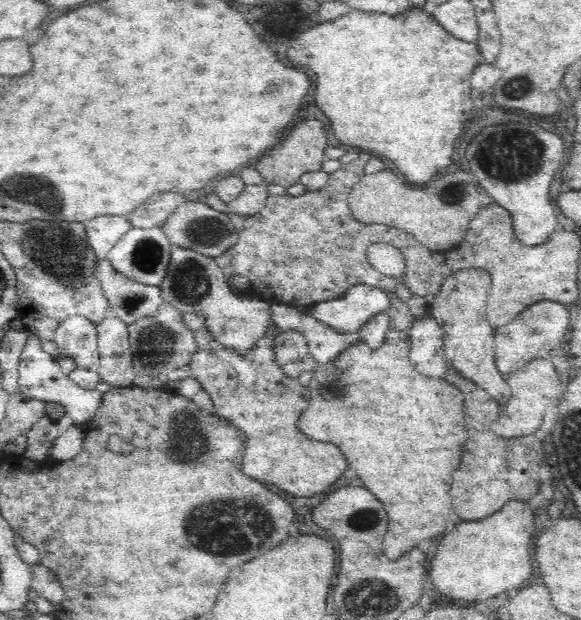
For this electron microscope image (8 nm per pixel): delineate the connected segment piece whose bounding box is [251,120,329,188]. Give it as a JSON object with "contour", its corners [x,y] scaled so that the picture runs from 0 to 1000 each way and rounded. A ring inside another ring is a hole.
{"contour":[[[523,194],[506,203],[499,219],[492,216],[485,229],[432,265],[454,285],[456,295],[480,297],[496,303],[516,294],[525,277],[540,277],[556,269],[561,240],[566,237],[561,206],[551,194]]]}

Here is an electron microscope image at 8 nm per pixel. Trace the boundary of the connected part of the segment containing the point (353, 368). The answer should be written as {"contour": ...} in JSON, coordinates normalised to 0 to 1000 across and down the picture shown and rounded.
{"contour":[[[678,529],[664,535],[661,555],[651,565],[616,548],[616,555],[602,556],[592,568],[561,589],[547,589],[532,613],[537,632],[534,655],[516,671],[516,694],[537,710],[571,713],[589,723],[602,752],[616,761],[627,784],[657,806],[671,848],[659,871],[661,890],[671,903],[682,903],[706,884],[719,881],[723,871],[737,871],[754,865],[771,852],[771,835],[778,829],[778,800],[775,781],[778,768],[792,752],[792,739],[799,729],[799,713],[806,710],[799,687],[799,658],[795,658],[795,632],[754,610],[733,610],[719,603],[713,587],[702,577],[707,548],[701,534]]]}

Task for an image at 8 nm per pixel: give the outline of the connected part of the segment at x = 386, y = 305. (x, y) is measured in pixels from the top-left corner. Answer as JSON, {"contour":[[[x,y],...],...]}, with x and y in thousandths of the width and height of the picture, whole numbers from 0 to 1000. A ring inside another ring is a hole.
{"contour":[[[625,458],[606,463],[589,481],[540,490],[534,506],[582,535],[618,535],[644,510],[671,497],[671,481],[656,465]]]}

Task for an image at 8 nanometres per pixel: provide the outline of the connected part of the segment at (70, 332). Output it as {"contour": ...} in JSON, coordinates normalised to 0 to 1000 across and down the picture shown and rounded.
{"contour":[[[120,510],[102,519],[91,550],[102,568],[122,576],[133,592],[167,602],[172,597],[167,524],[146,510]]]}

